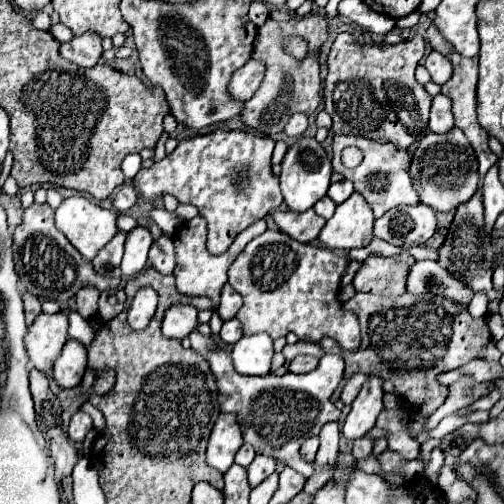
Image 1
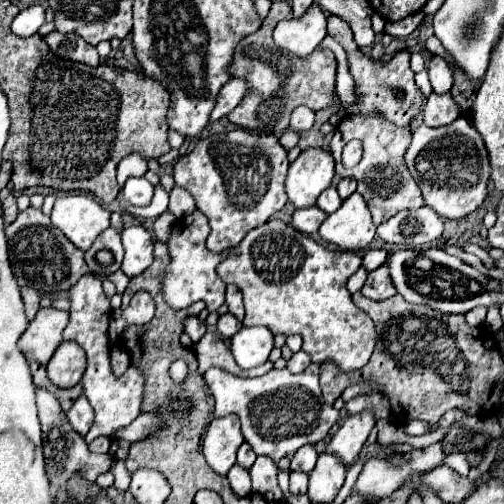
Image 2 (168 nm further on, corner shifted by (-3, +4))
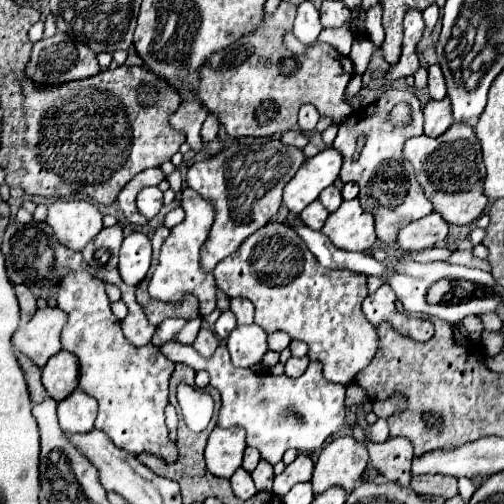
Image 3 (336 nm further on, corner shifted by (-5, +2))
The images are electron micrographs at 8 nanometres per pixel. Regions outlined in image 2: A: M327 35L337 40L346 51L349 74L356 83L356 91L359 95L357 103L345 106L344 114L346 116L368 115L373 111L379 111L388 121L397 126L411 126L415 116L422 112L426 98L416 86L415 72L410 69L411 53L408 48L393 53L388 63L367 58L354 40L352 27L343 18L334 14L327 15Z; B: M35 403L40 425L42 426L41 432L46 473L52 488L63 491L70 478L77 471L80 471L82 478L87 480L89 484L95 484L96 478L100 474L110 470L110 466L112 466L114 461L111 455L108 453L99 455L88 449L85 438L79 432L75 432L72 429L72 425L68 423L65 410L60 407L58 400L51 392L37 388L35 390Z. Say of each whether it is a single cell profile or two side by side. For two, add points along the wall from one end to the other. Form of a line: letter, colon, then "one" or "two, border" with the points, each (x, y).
A: one
B: one

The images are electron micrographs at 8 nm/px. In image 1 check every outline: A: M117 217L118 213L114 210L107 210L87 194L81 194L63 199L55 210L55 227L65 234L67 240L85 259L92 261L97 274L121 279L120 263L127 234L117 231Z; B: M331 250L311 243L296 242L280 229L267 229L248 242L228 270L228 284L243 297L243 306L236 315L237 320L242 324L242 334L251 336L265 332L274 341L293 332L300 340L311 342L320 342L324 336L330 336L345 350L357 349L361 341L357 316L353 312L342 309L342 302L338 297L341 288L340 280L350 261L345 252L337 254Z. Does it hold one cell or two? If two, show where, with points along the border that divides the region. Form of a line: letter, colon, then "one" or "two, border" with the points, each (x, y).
A: two, border (117, 231), (104, 246), (91, 260)
B: one

